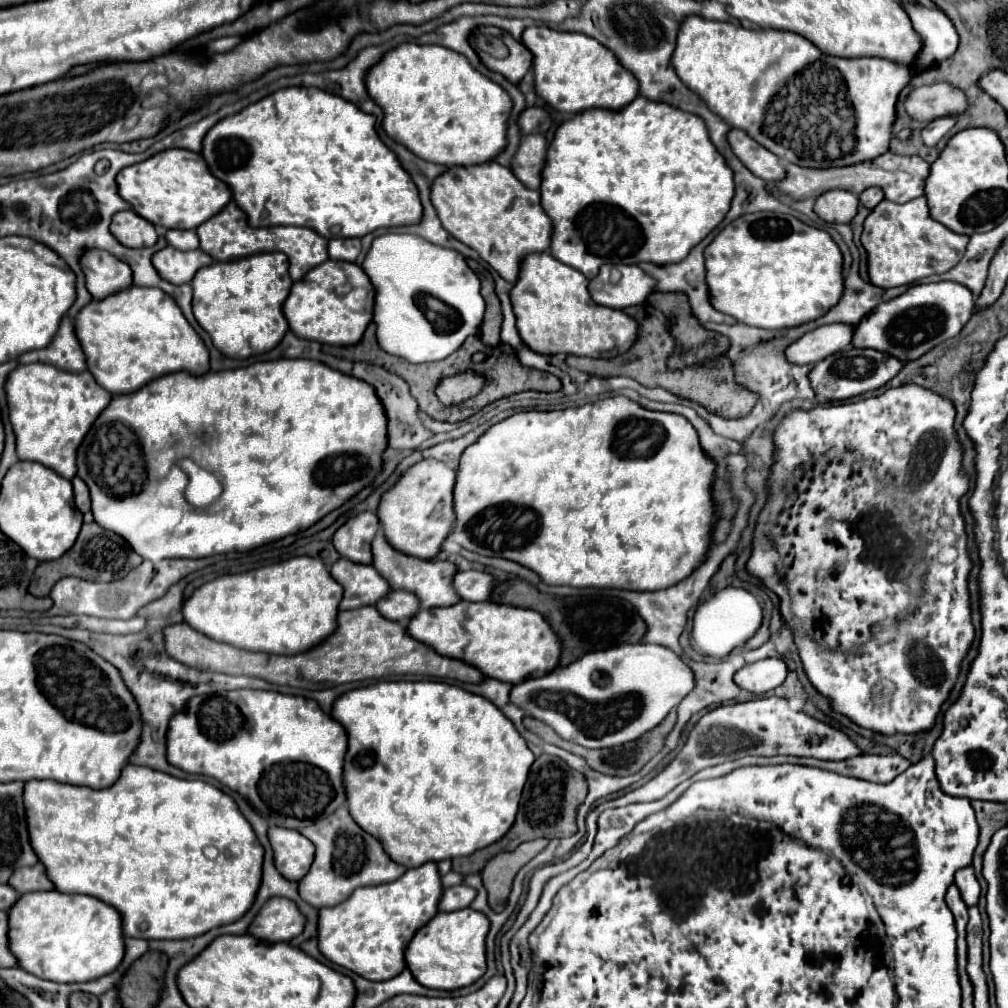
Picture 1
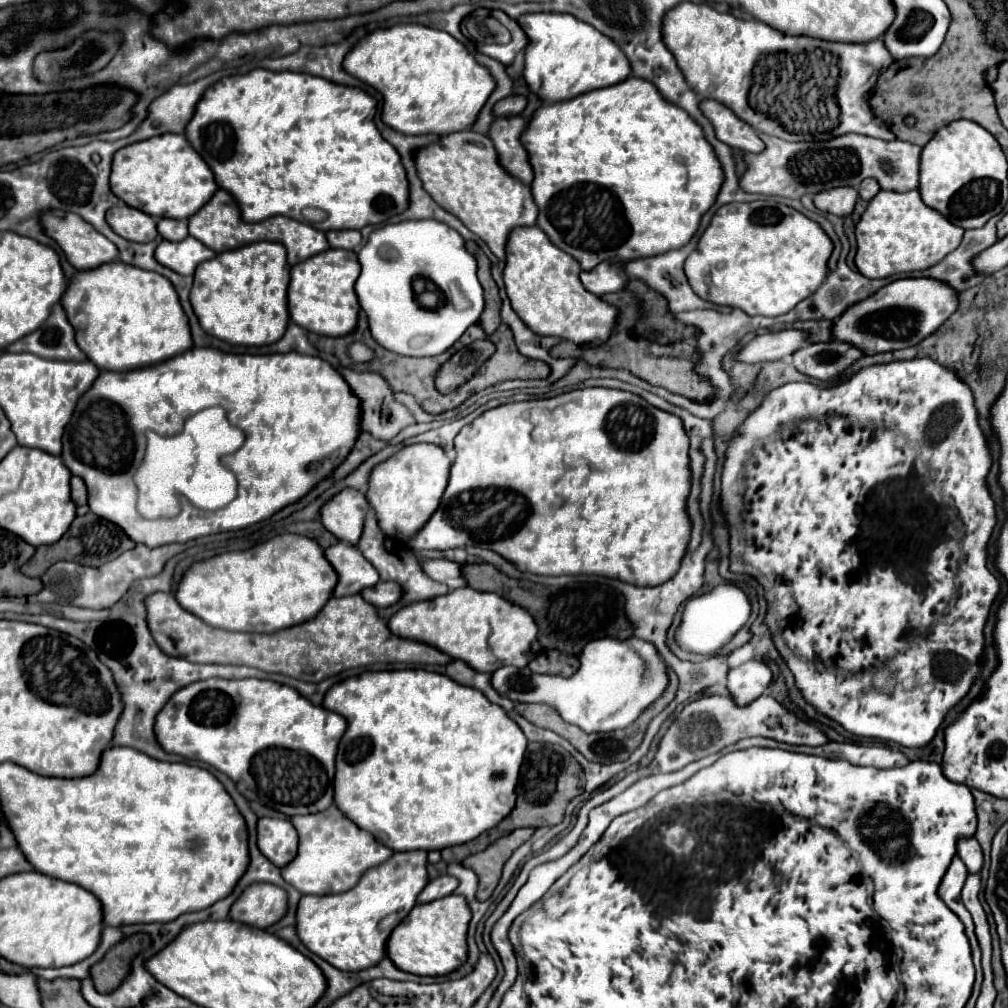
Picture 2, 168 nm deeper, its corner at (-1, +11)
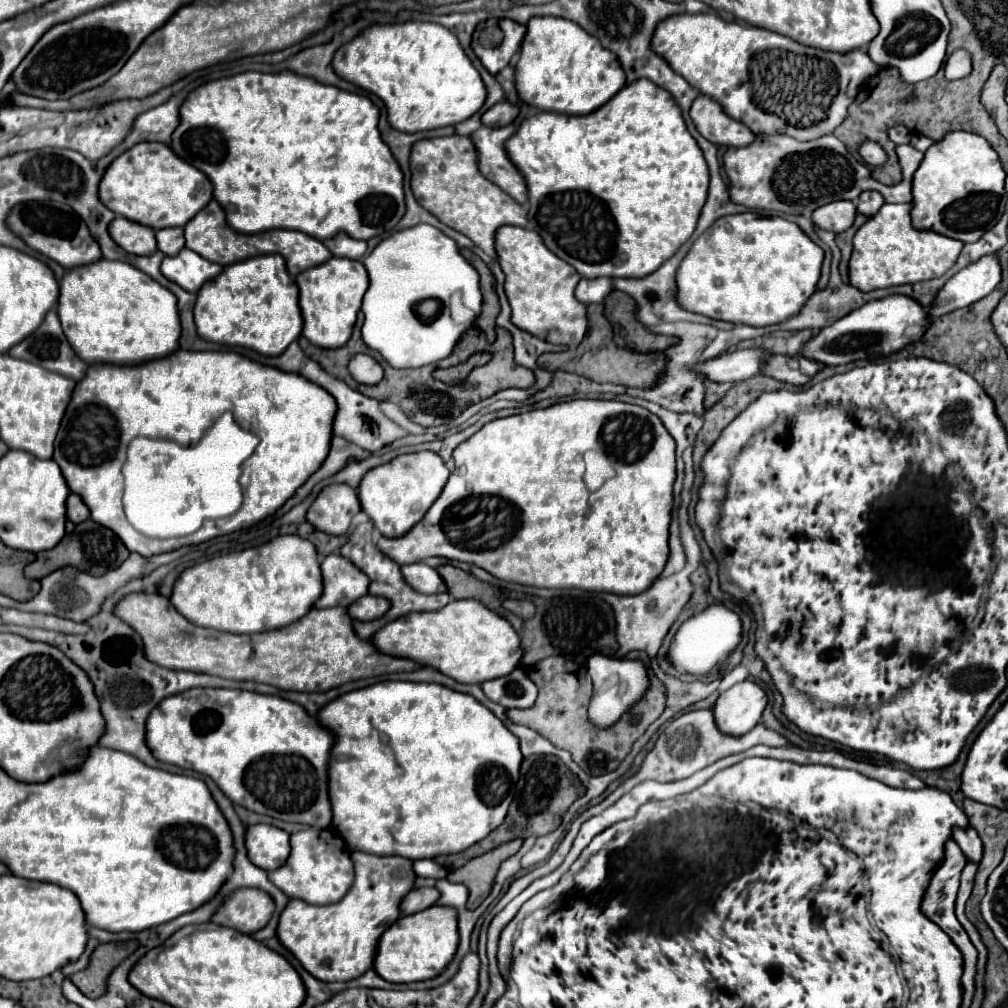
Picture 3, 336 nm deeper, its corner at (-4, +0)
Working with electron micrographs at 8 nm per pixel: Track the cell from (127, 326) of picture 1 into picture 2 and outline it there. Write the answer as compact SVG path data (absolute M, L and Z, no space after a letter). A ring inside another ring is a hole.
M110 261L96 269L76 271L68 279L68 287L60 303L66 311L70 325L76 331L78 347L100 371L130 371L138 367L148 367L192 347L188 319L182 311L178 295L170 281L160 273L126 265L122 261Z

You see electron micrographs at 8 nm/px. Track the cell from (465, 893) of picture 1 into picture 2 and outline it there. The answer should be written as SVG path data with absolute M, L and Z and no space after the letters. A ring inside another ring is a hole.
M442 875L442 877L436 877L436 879L430 879L426 883L426 887L418 893L418 903L430 903L434 899L440 899L440 897L446 897L450 895L454 889L456 889L456 881L454 877L450 875Z

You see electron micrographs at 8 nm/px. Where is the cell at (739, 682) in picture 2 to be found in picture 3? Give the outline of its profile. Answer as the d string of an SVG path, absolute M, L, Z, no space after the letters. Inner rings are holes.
M743 680L717 698L713 708L717 728L725 734L745 734L761 720L765 706L767 694L753 680Z

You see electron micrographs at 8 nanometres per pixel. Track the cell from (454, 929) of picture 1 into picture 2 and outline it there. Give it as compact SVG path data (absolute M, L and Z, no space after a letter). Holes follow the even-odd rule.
M446 895L446 897L430 901L430 903L414 905L414 909L410 911L410 915L406 915L402 925L396 925L396 929L392 931L392 935L386 943L386 955L388 955L388 959L392 959L392 963L398 969L404 969L406 973L428 975L428 977L448 975L450 971L458 969L466 961L466 951L468 951L466 949L466 929L468 929L468 923L470 923L470 909L468 909L466 899L462 895Z

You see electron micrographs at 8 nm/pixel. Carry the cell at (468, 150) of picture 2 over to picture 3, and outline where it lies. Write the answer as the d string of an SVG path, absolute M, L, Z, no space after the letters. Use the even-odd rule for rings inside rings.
M469 136L417 142L411 150L411 174L411 190L417 202L449 228L469 236L491 258L497 258L495 232L501 226L527 226L527 208L481 174L477 148Z

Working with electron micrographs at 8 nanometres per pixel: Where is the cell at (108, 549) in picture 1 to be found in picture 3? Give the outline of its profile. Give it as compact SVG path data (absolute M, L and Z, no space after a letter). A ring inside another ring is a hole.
M85 520L85 522L77 524L75 532L67 534L55 548L37 554L37 560L31 562L25 568L25 576L31 578L31 580L41 580L49 572L53 572L57 568L63 568L63 566L75 566L83 572L93 574L93 576L103 576L105 572L109 572L113 568L119 568L127 558L129 558L129 550L109 528L105 528L101 524L95 524L93 520Z

